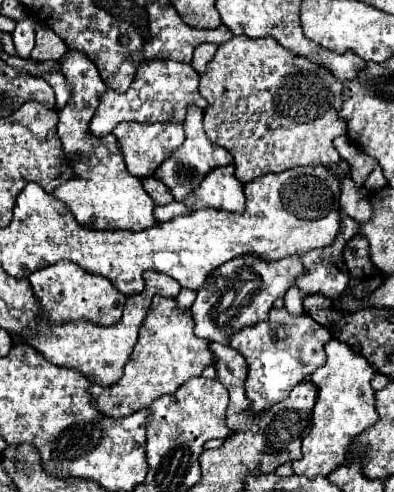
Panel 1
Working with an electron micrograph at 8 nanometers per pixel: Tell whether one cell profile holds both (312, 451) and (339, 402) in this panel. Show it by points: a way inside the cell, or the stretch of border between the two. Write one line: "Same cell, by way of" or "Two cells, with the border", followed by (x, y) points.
Same cell, by way of (318, 444)

